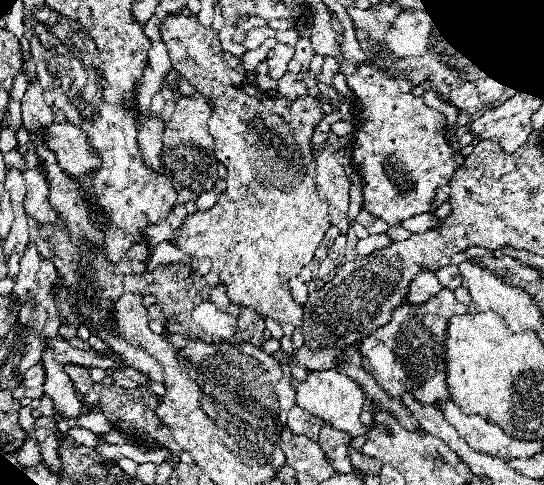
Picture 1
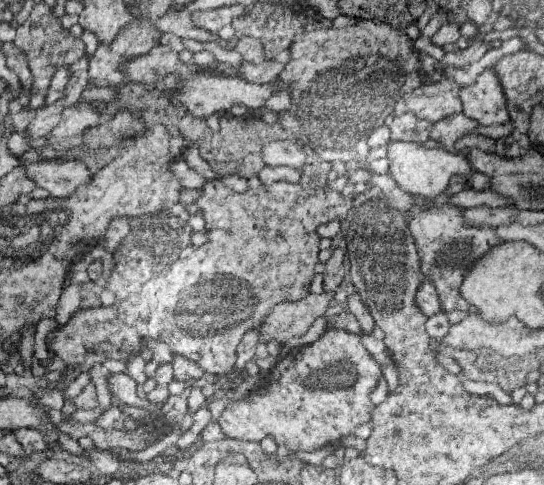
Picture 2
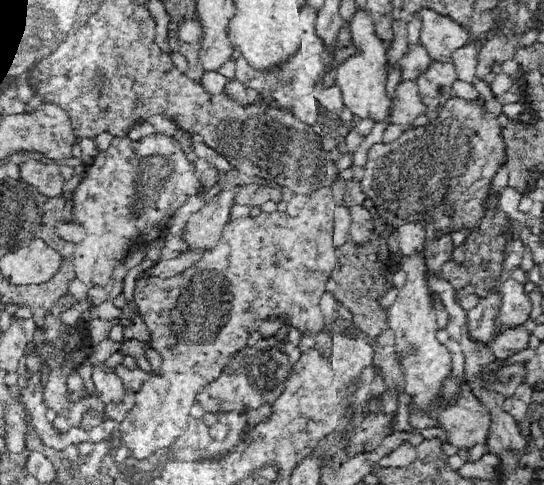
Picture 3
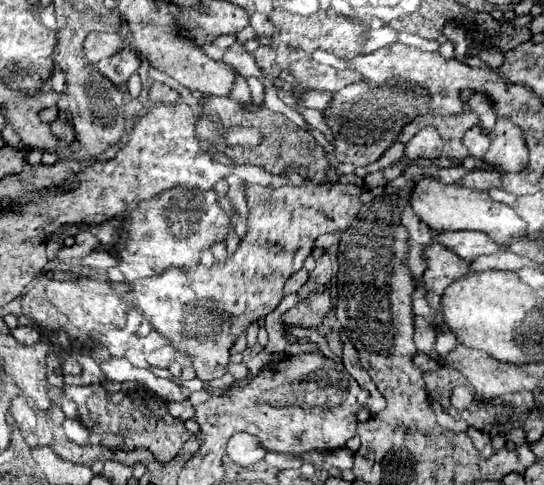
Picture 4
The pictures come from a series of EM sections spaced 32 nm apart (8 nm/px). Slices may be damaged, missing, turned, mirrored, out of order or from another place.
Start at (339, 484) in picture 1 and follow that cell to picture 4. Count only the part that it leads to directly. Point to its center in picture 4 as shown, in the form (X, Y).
(507, 153)

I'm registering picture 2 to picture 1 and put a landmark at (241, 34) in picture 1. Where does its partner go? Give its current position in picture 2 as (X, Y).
(112, 382)

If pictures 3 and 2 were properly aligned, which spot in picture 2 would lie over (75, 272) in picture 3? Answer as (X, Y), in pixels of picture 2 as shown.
(230, 437)

